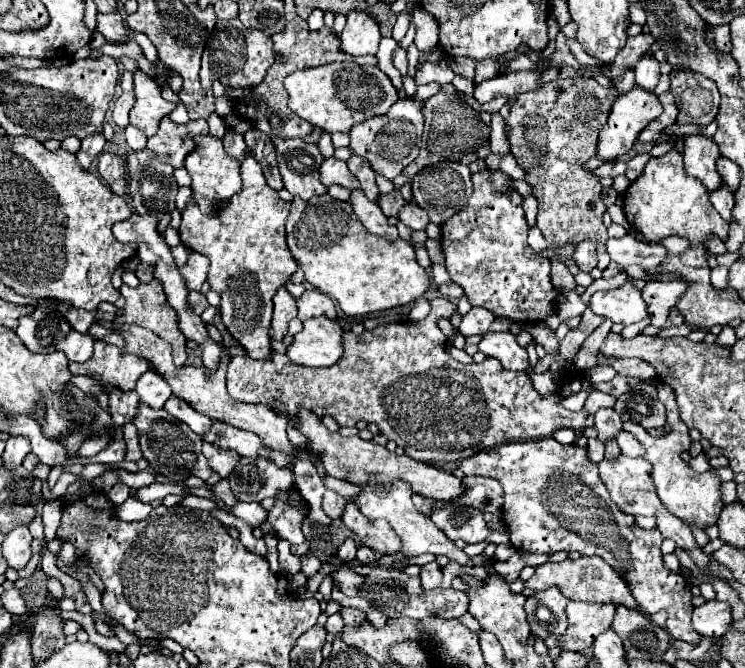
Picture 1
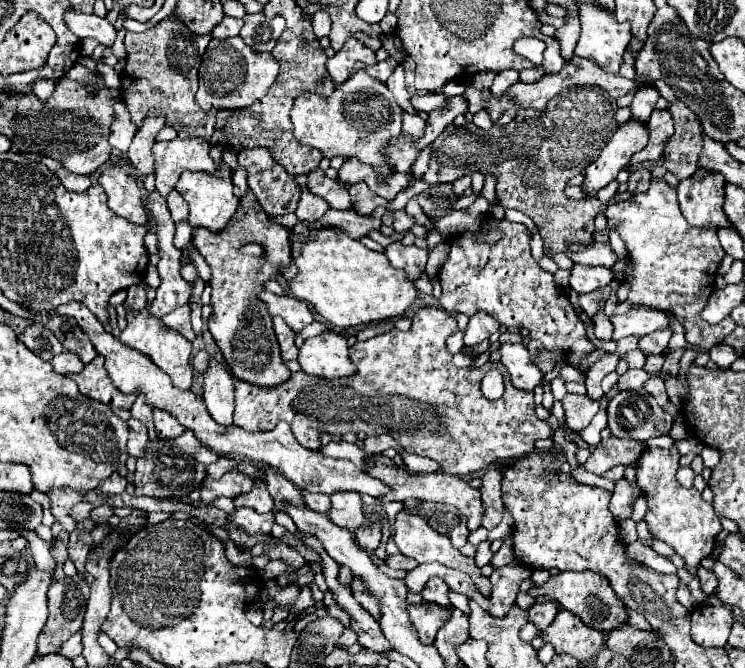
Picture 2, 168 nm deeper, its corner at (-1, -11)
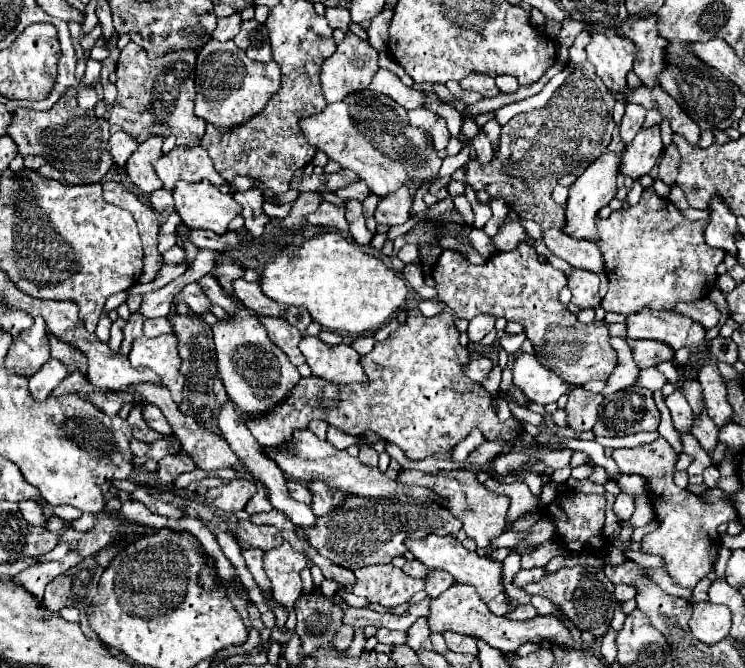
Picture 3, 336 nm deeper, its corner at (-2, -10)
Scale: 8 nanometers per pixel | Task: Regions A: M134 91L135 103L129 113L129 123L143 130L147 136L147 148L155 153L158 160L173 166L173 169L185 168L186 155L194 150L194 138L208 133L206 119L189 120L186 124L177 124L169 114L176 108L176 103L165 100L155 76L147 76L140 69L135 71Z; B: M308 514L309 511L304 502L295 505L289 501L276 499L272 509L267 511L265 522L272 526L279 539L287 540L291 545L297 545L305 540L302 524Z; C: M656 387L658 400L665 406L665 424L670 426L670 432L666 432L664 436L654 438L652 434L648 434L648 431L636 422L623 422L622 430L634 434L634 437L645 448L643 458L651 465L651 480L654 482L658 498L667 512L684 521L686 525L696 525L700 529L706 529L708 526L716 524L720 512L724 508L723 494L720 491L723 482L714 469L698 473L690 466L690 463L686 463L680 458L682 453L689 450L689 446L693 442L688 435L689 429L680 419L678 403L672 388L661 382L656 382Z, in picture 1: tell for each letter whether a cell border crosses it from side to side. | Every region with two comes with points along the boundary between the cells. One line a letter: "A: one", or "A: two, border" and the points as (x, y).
A: two, border (168, 115), (166, 114), (159, 121), (157, 129), (147, 137)
B: one
C: one

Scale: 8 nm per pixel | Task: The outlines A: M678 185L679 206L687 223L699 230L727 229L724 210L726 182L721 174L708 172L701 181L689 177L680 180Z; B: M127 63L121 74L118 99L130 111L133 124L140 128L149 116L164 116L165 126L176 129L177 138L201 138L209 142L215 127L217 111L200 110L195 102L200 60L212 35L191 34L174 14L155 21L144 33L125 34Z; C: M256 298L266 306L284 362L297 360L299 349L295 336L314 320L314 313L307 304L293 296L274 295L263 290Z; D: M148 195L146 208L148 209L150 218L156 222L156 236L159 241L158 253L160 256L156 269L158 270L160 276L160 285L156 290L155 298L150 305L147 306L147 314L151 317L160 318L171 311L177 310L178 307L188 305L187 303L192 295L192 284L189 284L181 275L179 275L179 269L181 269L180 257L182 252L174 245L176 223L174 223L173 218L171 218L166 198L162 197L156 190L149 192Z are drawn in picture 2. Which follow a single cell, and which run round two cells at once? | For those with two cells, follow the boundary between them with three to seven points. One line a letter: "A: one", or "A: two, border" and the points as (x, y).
A: one
B: one
C: two, border (272, 318), (275, 315), (280, 316), (295, 334)
D: one

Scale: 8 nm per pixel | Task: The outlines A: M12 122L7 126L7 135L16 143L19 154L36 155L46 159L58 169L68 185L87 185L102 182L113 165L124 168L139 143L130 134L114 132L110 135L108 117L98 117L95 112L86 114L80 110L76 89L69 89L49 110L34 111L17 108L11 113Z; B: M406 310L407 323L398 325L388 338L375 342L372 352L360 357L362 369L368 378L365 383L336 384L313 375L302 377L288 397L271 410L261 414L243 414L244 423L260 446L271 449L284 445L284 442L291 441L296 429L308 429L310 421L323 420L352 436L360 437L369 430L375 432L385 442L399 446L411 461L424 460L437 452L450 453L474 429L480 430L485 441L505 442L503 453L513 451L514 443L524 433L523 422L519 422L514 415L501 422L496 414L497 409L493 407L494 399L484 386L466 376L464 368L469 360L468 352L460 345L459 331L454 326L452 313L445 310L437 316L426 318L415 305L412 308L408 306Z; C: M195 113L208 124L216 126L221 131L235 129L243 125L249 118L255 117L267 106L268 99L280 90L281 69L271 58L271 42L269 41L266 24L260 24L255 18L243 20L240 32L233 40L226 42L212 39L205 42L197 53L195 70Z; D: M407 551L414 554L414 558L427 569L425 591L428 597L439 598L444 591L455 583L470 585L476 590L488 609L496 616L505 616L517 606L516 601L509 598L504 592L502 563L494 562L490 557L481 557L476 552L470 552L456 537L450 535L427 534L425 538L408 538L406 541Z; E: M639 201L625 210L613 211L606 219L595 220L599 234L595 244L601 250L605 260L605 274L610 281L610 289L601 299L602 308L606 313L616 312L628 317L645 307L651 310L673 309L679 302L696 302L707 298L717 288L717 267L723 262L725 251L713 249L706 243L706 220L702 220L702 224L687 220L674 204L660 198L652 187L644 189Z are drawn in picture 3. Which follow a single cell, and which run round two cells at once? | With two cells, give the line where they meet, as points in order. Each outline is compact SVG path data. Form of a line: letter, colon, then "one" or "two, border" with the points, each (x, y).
A: two, border (110, 135), (106, 147), (111, 155), (113, 164)
B: one
C: two, border (233, 38), (233, 41), (253, 60), (271, 61)
D: two, border (429, 571), (437, 568), (444, 569), (453, 577), (455, 582)
E: one

